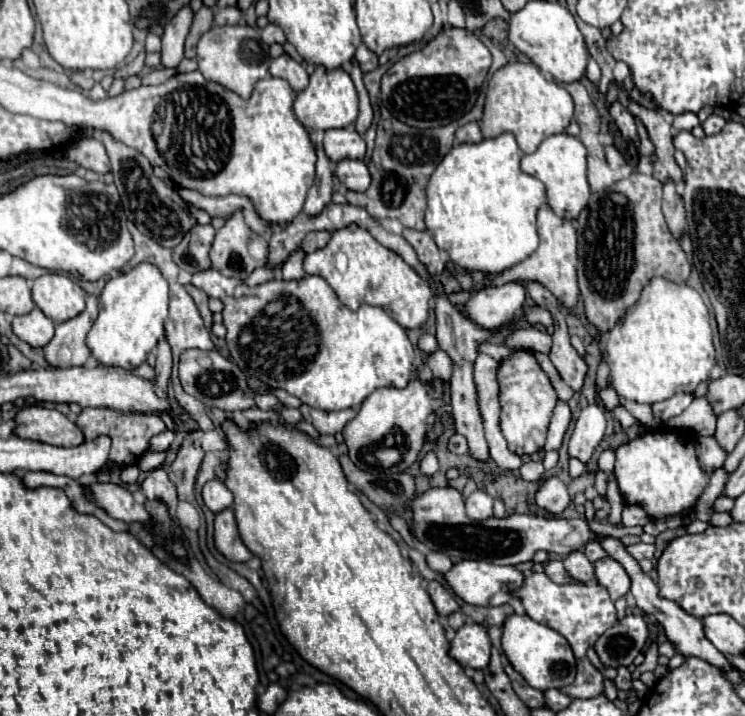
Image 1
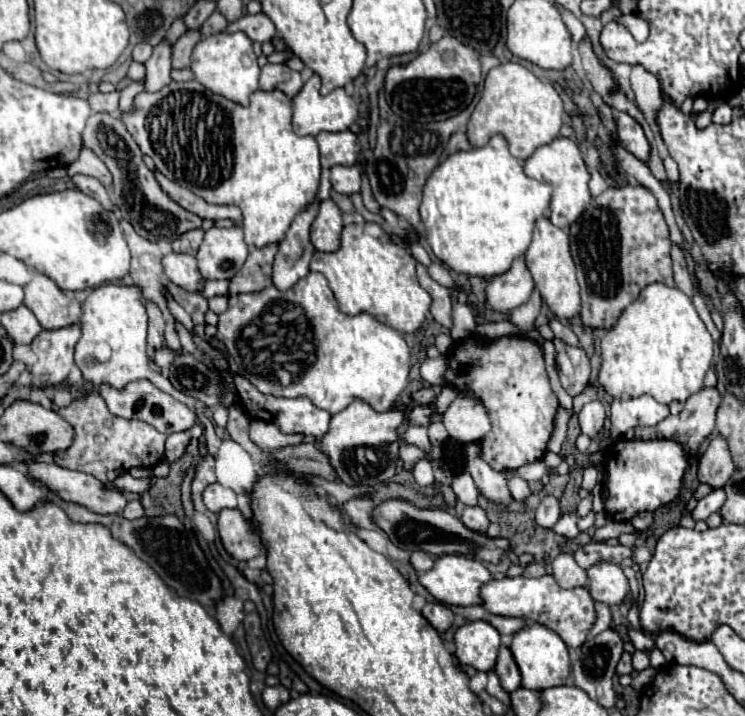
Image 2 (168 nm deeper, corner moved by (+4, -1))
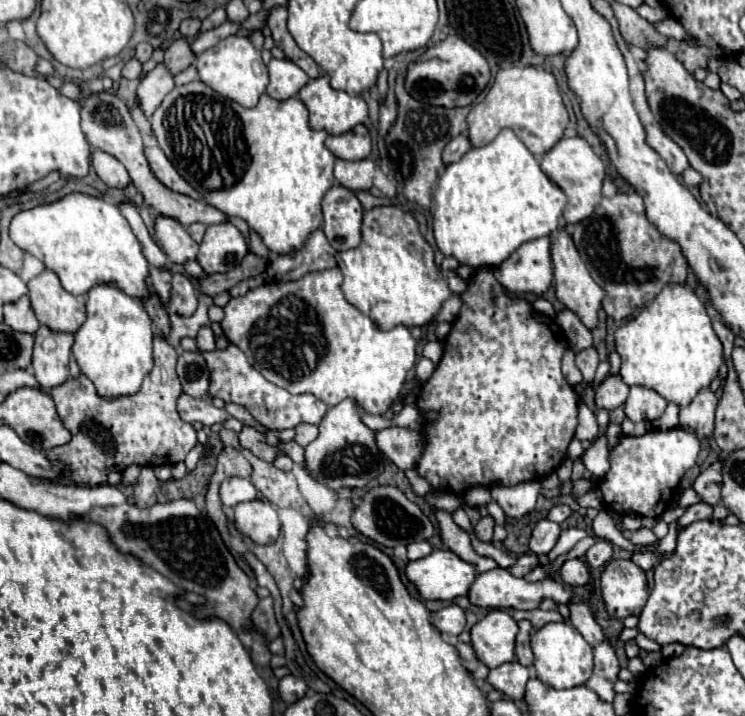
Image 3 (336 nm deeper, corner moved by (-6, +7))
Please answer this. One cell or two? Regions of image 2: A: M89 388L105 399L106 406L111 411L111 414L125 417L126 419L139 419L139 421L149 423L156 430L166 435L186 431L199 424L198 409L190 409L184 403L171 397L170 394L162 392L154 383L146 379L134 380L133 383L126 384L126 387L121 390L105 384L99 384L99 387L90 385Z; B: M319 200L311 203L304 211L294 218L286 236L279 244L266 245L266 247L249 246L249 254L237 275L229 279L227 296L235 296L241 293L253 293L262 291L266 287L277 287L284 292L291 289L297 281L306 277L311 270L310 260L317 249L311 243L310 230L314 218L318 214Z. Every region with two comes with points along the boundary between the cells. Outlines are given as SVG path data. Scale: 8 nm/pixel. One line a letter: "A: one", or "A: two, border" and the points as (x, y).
A: one
B: two, border (278, 244), (271, 267), (271, 283), (273, 285)

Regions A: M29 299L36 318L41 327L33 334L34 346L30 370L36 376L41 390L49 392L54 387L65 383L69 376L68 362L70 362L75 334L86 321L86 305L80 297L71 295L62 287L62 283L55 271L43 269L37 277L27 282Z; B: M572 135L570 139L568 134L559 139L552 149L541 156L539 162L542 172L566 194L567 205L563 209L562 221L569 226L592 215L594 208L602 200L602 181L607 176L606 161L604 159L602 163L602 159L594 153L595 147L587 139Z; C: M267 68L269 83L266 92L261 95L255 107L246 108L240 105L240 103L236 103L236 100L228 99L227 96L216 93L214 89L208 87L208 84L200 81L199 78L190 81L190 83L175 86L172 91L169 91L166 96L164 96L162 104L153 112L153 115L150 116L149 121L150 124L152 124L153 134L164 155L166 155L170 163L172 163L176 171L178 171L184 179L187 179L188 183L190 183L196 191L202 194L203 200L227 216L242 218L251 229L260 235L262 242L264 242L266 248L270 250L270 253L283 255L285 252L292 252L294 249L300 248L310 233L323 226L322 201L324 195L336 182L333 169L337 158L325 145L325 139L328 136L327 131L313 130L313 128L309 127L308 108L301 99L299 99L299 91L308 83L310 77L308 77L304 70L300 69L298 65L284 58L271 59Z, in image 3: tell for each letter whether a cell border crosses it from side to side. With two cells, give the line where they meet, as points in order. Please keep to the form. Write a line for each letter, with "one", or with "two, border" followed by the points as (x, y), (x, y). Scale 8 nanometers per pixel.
A: two, border (41, 325), (45, 324), (53, 330), (72, 332), (74, 334)
B: one
C: two, border (265, 93), (277, 99), (298, 96)

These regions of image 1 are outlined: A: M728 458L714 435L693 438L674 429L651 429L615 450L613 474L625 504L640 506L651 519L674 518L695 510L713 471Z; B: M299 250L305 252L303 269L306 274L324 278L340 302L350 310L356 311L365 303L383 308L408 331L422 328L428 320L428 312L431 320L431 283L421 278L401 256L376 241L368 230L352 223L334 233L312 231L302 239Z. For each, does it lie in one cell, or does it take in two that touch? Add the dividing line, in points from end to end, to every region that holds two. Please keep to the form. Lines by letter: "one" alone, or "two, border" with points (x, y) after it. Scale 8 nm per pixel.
A: two, border (696, 438), (694, 443), (698, 462), (703, 469), (712, 471)
B: two, border (332, 233), (329, 240), (322, 247), (305, 254)

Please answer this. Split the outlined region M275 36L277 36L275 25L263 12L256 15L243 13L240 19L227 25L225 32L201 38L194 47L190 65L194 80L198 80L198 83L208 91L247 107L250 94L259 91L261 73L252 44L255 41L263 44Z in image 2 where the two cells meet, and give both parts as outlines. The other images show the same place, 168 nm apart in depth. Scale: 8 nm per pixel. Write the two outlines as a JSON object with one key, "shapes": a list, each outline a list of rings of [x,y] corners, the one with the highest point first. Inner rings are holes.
{"shapes":[[[[263,12],[256,15],[243,13],[242,17],[233,23],[229,23],[225,32],[237,33],[242,32],[247,35],[252,42],[265,43],[271,41],[272,37],[277,36],[274,23]]],[[[216,33],[207,38],[201,38],[194,47],[190,70],[194,80],[198,80],[208,91],[221,95],[229,101],[247,107],[251,93],[259,91],[261,67],[257,62],[257,55],[252,50],[253,42],[245,33]]]]}

